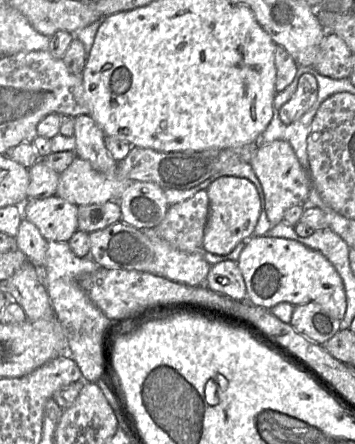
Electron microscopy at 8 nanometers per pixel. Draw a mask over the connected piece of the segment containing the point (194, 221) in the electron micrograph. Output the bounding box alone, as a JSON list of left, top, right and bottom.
[155,190,208,251]

